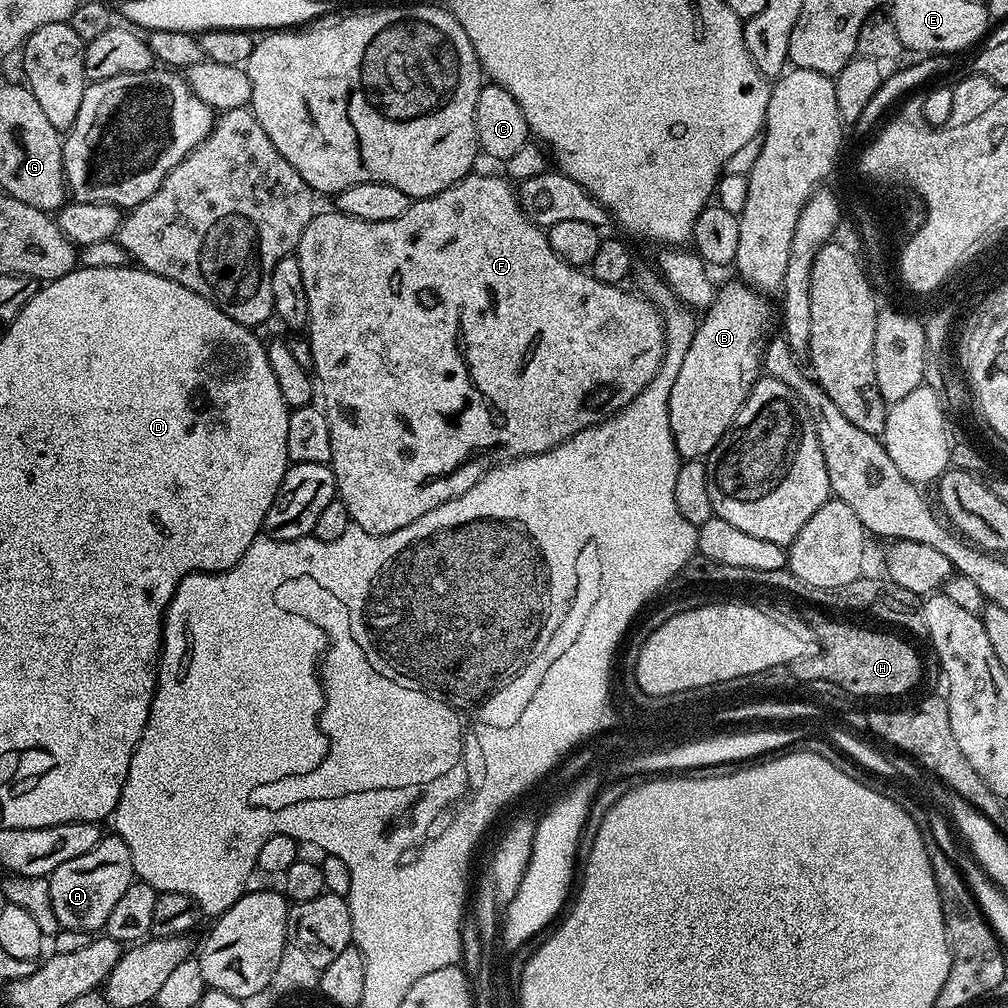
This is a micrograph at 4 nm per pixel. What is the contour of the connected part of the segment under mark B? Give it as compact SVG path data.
M747 283L740 284L724 284L715 289L715 300L709 305L703 313L702 319L699 321L694 338L690 342L690 350L686 354L686 358L682 360L682 370L678 372L678 378L674 380L674 390L670 392L670 430L674 434L674 442L678 454L684 460L698 460L701 458L711 457L712 451L718 446L718 442L730 430L730 426L738 418L738 414L742 410L742 406L748 401L749 394L752 393L752 387L756 385L756 381L761 379L762 365L765 358L766 338L764 340L764 327L768 324L768 304L763 295L757 289L749 286Z

